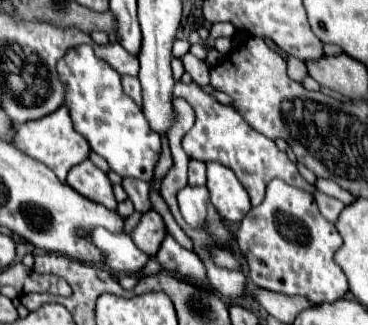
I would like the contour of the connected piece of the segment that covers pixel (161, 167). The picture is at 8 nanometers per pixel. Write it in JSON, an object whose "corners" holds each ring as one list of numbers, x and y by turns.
{"corners":[[161,137,161,154,154,170,154,179,162,180,170,167,172,166,172,158,167,137]]}

